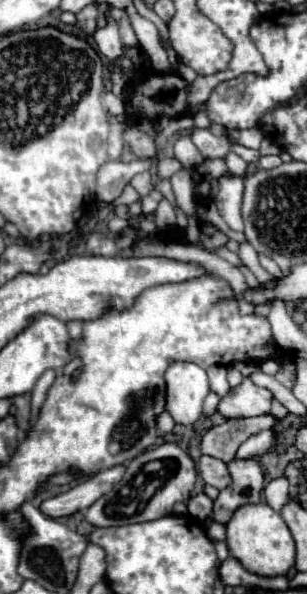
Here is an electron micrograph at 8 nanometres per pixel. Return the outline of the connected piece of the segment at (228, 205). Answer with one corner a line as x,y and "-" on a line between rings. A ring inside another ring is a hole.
255,163
247,165
245,175
223,175
219,177
219,193
215,197
215,205
225,219
225,223
233,231
243,231
243,219
241,219
241,197
243,197
243,181
247,175
251,175
257,169

